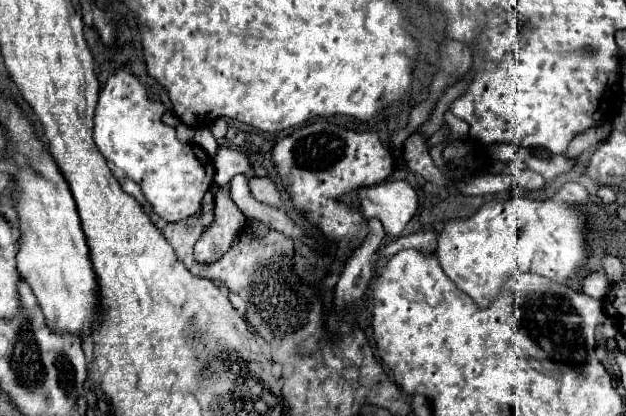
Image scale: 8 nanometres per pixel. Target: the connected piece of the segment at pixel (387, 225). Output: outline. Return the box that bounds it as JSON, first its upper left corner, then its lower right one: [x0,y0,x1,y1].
[359,181,417,237]

